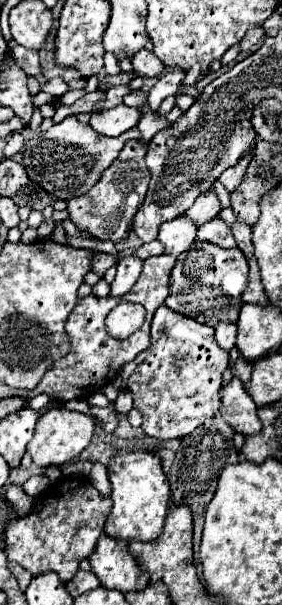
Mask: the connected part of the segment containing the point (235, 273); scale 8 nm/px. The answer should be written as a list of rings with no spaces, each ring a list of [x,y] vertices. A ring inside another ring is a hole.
[[[193,241],[193,245],[187,251],[183,251],[183,255],[179,255],[177,265],[171,271],[171,293],[165,299],[165,305],[209,327],[215,327],[219,321],[235,323],[243,305],[241,295],[247,287],[247,273],[247,259],[237,247],[223,249],[207,241]]]

